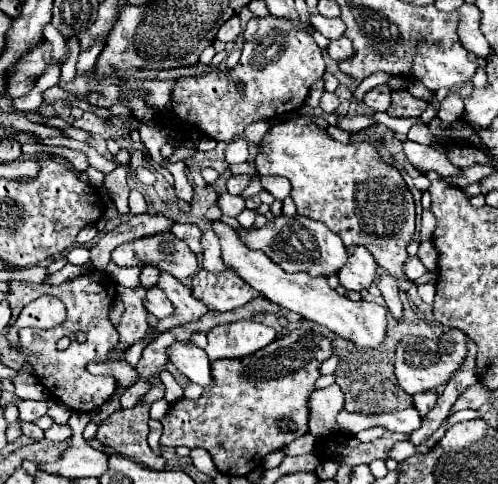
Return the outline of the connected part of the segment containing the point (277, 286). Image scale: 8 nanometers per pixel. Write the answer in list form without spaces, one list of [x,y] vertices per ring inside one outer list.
[[[218,220],[212,222],[212,230],[220,236],[220,244],[222,244],[222,250],[224,250],[224,262],[228,262],[228,266],[232,266],[232,270],[236,274],[240,274],[240,278],[244,278],[254,290],[264,294],[268,300],[284,306],[286,310],[292,310],[292,312],[300,314],[306,320],[312,320],[316,324],[326,326],[334,334],[338,334],[338,336],[342,336],[346,340],[352,340],[358,346],[376,348],[384,340],[384,334],[386,334],[386,308],[382,308],[380,304],[366,302],[366,300],[352,302],[346,296],[332,290],[324,276],[314,278],[310,274],[300,274],[300,272],[298,274],[288,274],[288,272],[280,270],[280,266],[270,262],[266,254],[260,254],[258,250],[248,250],[240,242],[240,238],[236,238],[234,230],[230,226],[218,222]]]

